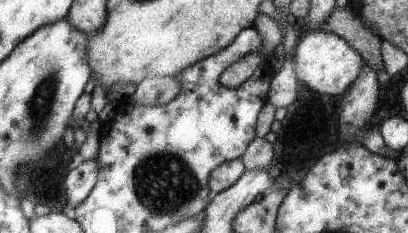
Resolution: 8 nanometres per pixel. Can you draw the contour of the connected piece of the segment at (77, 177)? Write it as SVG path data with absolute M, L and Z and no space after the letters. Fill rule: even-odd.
M99 158L83 160L76 168L68 172L66 176L66 192L68 192L68 200L66 213L72 212L86 197L92 192L94 186L99 181Z

